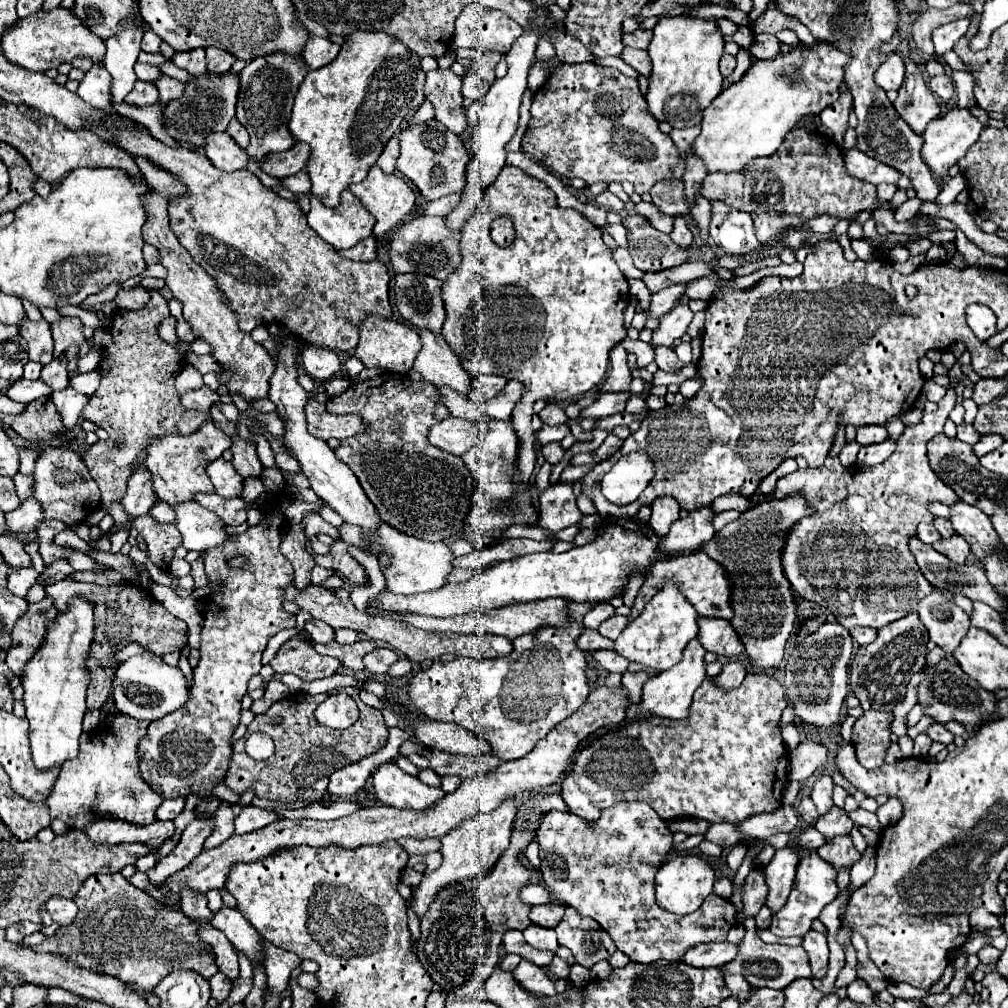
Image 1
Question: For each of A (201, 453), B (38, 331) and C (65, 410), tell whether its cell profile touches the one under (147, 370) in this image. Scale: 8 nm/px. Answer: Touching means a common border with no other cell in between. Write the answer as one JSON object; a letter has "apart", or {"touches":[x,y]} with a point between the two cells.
{"A":{"touches":[175,434]},"B":"apart","C":{"touches":[85,405]}}

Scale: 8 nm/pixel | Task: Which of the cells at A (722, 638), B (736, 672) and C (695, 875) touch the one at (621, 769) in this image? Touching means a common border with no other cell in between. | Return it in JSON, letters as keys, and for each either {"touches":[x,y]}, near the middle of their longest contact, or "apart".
{"A":"apart","B":{"touches":[728,689]},"C":"apart"}

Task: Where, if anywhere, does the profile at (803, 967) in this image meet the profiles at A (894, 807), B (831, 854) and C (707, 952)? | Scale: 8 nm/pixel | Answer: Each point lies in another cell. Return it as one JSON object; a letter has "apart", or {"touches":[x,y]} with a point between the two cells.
{"A":"apart","B":"apart","C":{"touches":[732,959]}}

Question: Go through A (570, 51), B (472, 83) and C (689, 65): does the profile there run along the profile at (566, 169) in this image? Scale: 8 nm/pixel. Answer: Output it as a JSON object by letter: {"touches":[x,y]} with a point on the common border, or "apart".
{"A":{"touches":[577,62]},"B":"apart","C":{"touches":[649,112]}}

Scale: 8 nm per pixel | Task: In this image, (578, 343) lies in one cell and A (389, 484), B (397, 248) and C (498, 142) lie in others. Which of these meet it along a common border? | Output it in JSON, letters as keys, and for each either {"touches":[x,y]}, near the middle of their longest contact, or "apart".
{"A":{"touches":[468,511]},"B":{"touches":[460,257]},"C":{"touches":[483,197]}}

